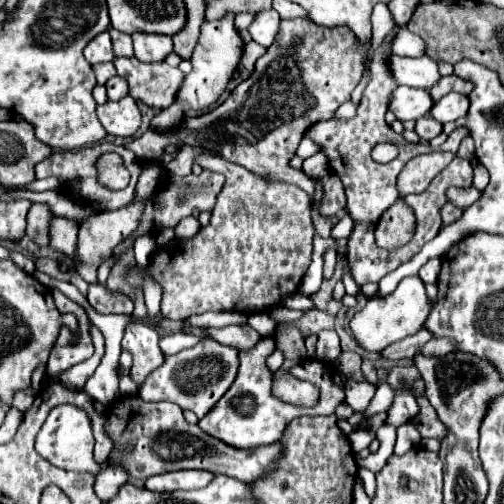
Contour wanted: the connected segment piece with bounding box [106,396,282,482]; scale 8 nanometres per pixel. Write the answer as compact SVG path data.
M126 396L120 398L108 412L108 434L114 440L114 452L112 452L112 460L116 456L116 452L132 442L134 444L134 452L132 456L122 460L122 466L130 472L132 478L148 478L154 474L164 474L164 472L172 472L172 470L186 470L186 468L198 468L198 470L208 470L212 474L228 474L232 478L240 478L242 482L256 482L260 478L264 478L270 470L276 468L276 462L282 456L282 444L274 442L268 446L260 446L260 448L250 448L250 450L238 450L234 446L224 444L222 440L206 434L204 430L200 430L198 424L188 424L182 416L180 406L172 404L172 402L144 402L138 400L136 396Z

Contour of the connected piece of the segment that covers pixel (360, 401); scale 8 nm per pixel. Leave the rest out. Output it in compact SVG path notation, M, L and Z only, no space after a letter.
M346 382L346 402L356 412L364 412L376 392L376 386L370 382Z

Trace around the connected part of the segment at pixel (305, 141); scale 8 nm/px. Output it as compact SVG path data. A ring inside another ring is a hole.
M304 136L302 138L302 142L300 142L300 146L298 146L298 156L302 156L302 158L308 158L308 156L312 156L312 154L316 154L316 152L320 152L320 146L312 140L312 138L308 138L308 136Z

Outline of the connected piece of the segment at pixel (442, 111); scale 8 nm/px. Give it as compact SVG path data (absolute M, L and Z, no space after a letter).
M450 92L448 96L444 96L442 100L438 100L434 104L434 108L430 110L430 116L436 118L438 122L446 124L446 122L454 122L458 118L462 118L470 108L470 100L464 94L456 94Z

